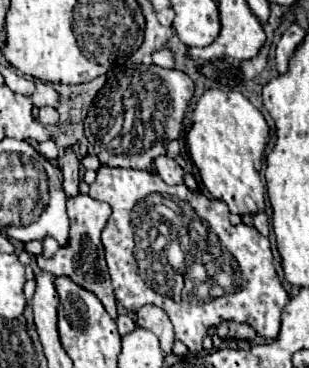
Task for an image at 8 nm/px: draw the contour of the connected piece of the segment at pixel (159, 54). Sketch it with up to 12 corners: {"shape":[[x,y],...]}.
{"shape":[[167,47],[153,53],[153,63],[163,69],[175,67],[175,57]]}

